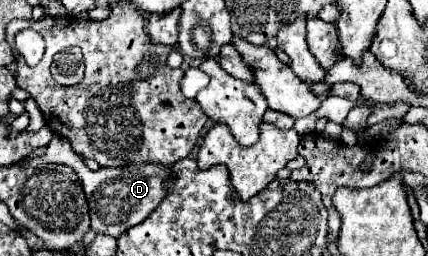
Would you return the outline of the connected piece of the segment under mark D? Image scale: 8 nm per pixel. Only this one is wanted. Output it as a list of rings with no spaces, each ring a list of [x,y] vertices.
[[[56,135],[52,143],[48,145],[48,151],[41,157],[29,158],[16,163],[20,167],[39,167],[41,164],[66,163],[70,165],[76,175],[82,181],[82,187],[86,191],[86,199],[90,205],[90,219],[92,219],[92,231],[104,233],[114,239],[118,239],[124,231],[130,227],[142,223],[156,205],[164,199],[164,173],[168,171],[164,165],[126,165],[126,167],[114,167],[114,169],[102,169],[102,171],[90,171],[82,159],[72,151],[70,143]]]

